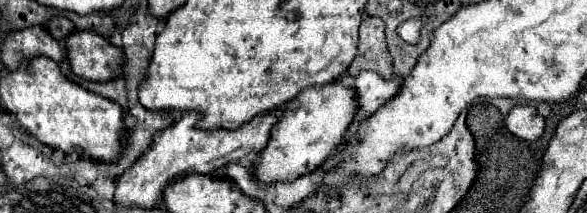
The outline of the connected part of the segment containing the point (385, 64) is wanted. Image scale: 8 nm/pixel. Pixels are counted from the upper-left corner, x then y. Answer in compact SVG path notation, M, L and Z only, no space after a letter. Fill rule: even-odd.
M365 17L359 29L359 51L349 67L349 75L357 77L363 69L379 71L385 79L393 75L391 55L385 43L385 25L377 17Z

